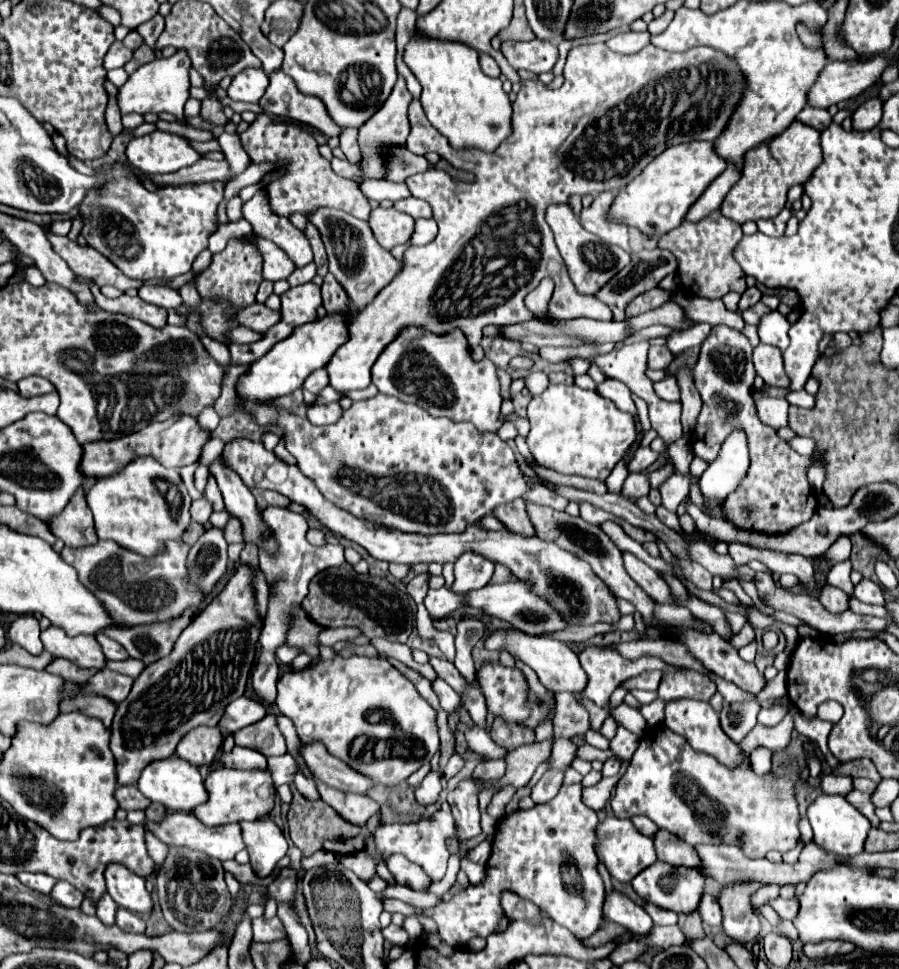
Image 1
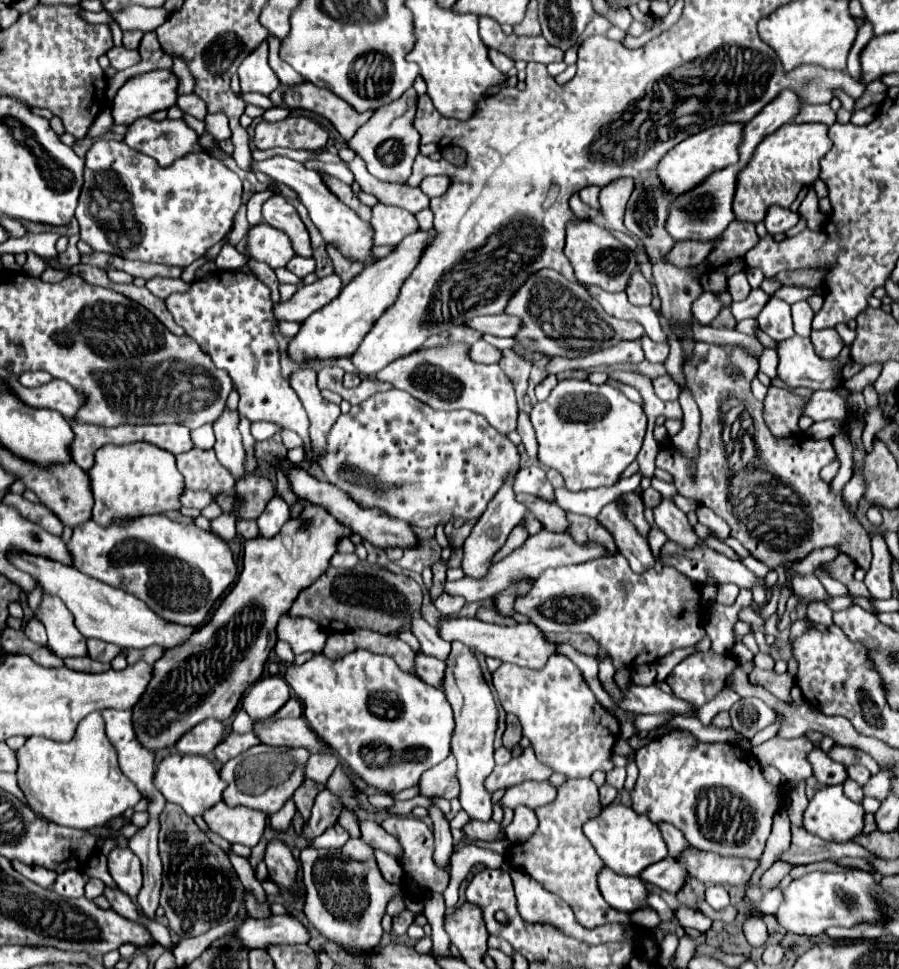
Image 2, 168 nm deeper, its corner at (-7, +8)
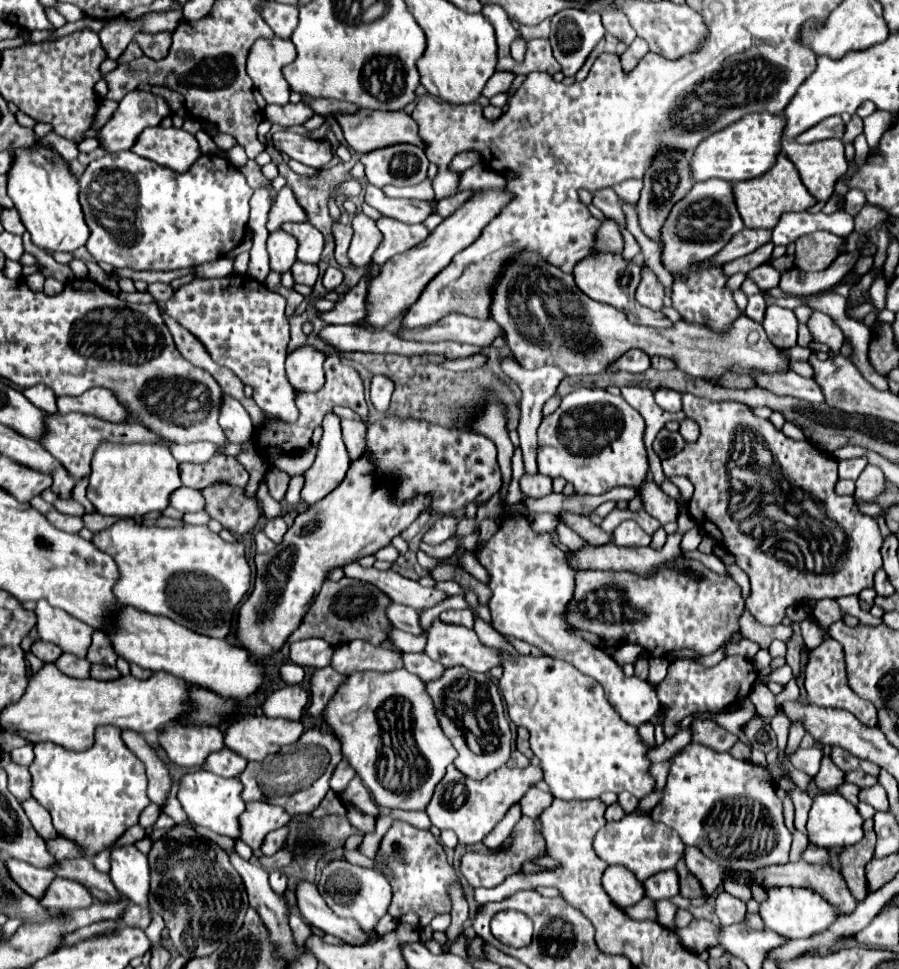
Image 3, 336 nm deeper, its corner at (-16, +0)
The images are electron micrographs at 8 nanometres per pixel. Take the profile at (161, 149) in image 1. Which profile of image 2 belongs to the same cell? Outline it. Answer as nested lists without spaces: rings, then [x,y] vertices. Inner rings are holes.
[[[137,118],[129,132],[125,134],[125,142],[157,160],[161,166],[169,166],[181,156],[191,152],[199,152],[199,136],[191,130],[183,120],[151,120],[151,118]]]

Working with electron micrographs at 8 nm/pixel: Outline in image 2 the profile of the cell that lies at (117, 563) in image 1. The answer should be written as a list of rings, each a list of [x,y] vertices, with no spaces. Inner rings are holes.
[[[163,514],[139,516],[135,520],[125,522],[123,526],[111,524],[109,528],[101,528],[99,524],[89,520],[73,530],[67,548],[71,552],[73,566],[79,572],[85,572],[87,576],[95,576],[97,580],[103,580],[115,588],[123,588],[133,596],[139,596],[149,608],[155,608],[155,612],[159,612],[163,620],[171,620],[175,624],[193,626],[193,628],[203,626],[213,604],[233,584],[237,576],[237,566],[227,542],[203,532],[195,524],[185,526],[169,520]]]

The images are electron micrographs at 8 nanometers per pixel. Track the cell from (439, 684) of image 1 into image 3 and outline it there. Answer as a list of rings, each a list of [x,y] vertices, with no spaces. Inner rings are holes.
[[[422,652],[420,654],[402,654],[402,662],[404,662],[404,668],[408,672],[416,674],[422,682],[436,680],[444,672],[444,668],[440,664],[436,664],[434,660],[430,660]]]

